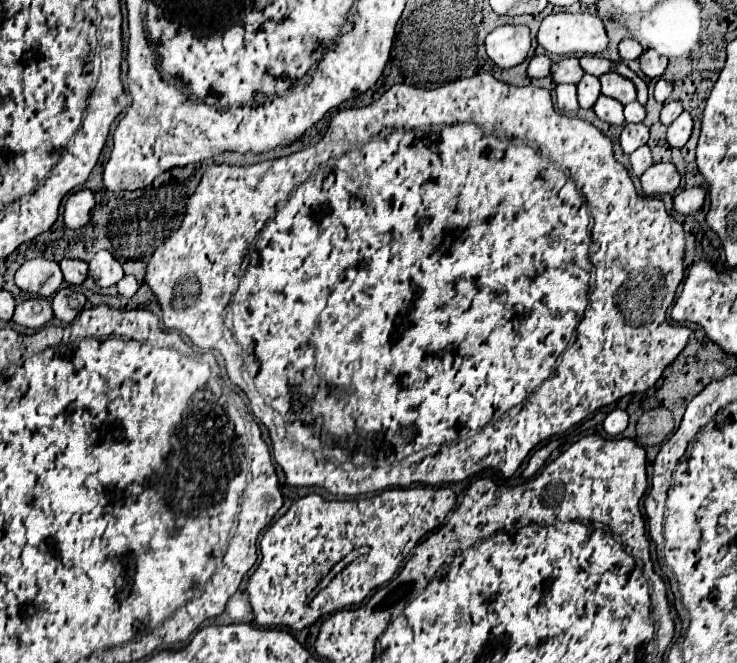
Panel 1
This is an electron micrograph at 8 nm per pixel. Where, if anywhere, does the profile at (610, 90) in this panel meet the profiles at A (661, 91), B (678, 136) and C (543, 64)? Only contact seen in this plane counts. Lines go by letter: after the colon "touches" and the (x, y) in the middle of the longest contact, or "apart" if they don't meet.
A: apart
B: apart
C: apart

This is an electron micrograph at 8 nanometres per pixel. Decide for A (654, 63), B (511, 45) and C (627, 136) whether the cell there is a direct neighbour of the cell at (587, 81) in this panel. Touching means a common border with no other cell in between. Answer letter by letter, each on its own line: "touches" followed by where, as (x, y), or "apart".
A: apart
B: apart
C: apart

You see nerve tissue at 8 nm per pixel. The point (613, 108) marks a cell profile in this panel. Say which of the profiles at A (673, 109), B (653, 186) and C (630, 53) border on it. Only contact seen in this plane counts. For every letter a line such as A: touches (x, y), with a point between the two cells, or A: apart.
A: apart
B: apart
C: apart

